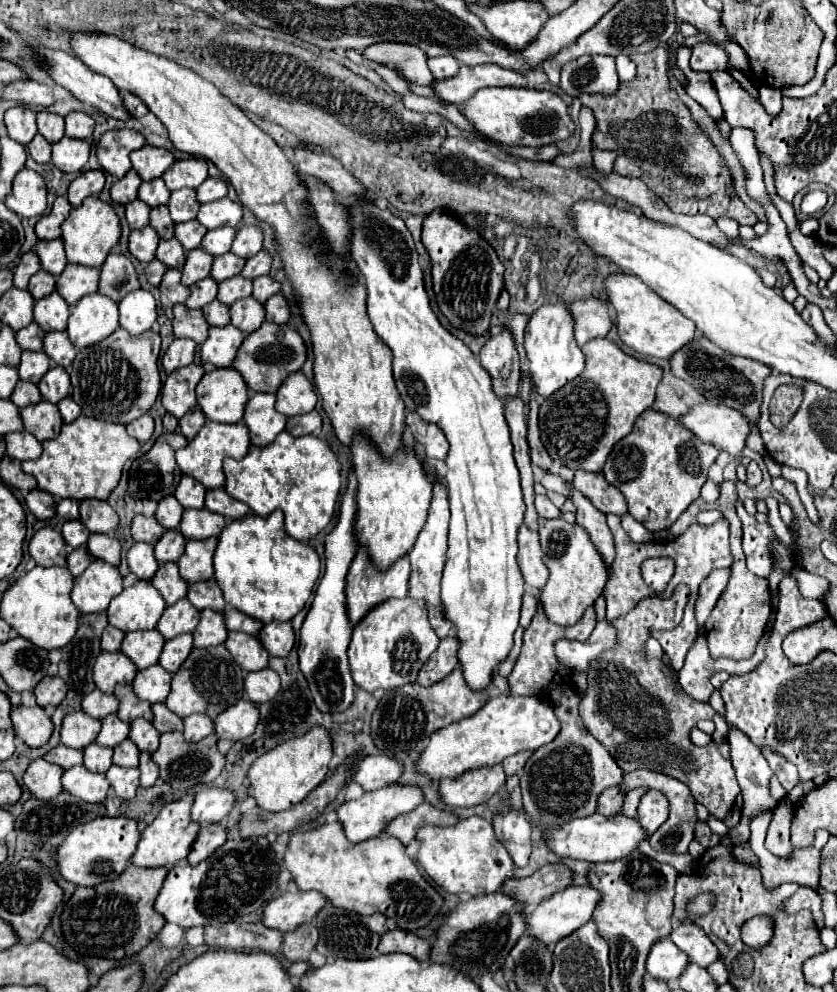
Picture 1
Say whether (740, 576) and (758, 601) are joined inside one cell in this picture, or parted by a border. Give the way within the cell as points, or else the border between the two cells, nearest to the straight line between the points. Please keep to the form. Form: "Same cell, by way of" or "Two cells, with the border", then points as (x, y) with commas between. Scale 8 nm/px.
Same cell, by way of (753, 588)

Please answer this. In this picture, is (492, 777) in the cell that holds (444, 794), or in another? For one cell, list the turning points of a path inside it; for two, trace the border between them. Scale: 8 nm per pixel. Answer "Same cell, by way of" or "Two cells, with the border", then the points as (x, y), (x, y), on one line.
Same cell, by way of (491, 781)

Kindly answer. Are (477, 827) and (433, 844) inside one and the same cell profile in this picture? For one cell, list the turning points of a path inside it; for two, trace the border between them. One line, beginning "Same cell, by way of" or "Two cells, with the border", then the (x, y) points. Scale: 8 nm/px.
Same cell, by way of (456, 841)

